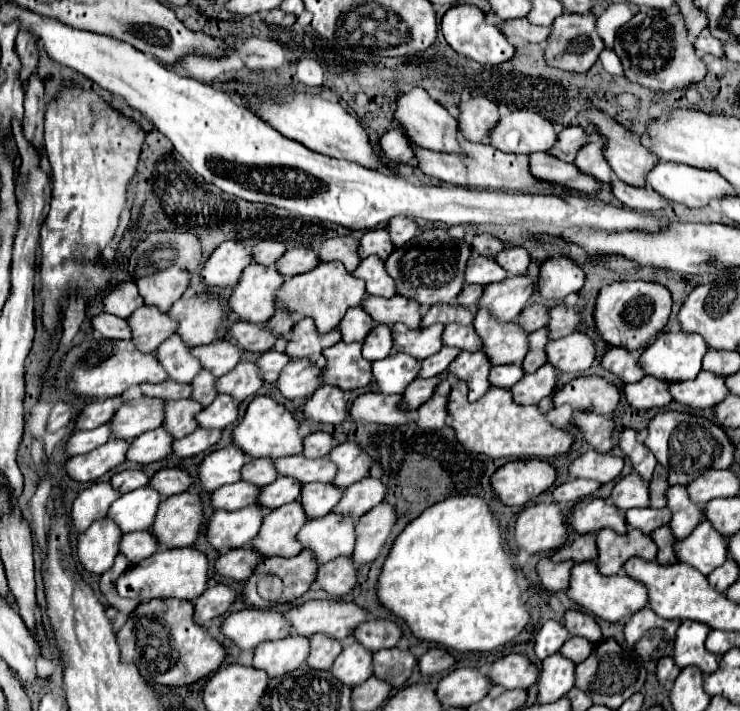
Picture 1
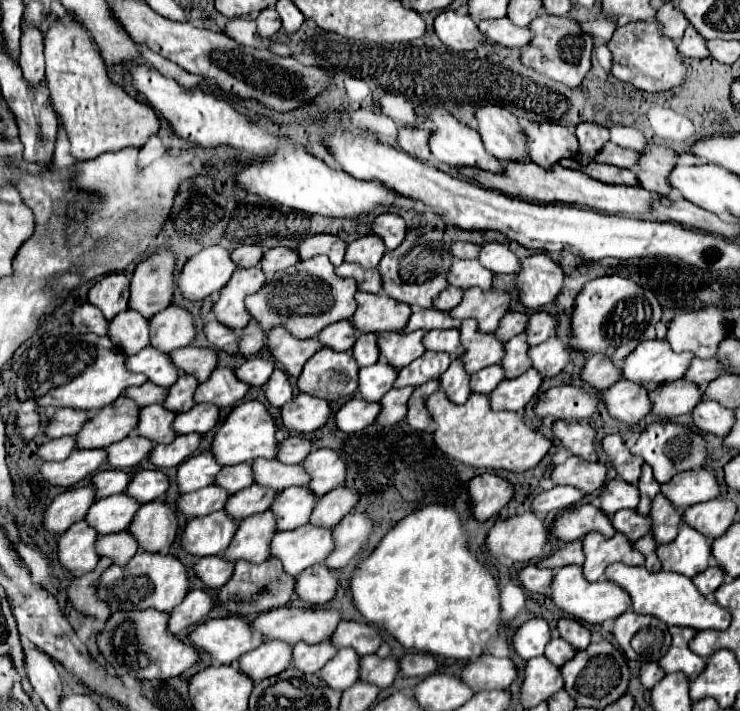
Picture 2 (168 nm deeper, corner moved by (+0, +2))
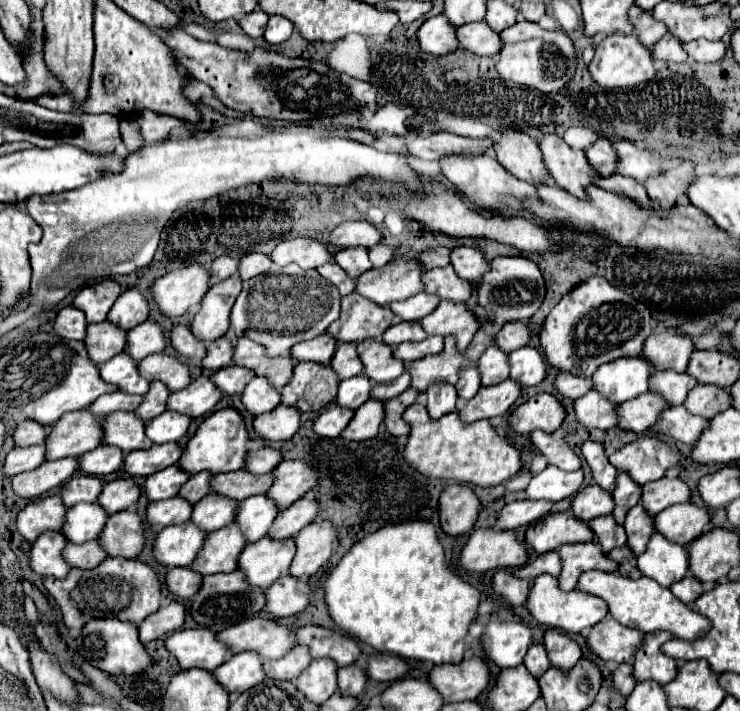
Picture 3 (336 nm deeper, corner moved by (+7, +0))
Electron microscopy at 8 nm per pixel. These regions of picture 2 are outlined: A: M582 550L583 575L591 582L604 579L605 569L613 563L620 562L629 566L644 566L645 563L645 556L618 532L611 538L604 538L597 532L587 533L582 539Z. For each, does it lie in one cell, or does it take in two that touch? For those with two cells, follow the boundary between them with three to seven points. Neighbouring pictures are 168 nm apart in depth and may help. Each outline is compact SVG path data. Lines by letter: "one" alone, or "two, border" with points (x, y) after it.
A: one

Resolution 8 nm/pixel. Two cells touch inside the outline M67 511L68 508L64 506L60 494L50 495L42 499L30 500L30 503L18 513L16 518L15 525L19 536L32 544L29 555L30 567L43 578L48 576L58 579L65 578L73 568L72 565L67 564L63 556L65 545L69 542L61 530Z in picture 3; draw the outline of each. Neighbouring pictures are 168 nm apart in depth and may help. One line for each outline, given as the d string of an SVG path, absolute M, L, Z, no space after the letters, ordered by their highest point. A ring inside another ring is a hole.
M60 494L30 500L18 513L15 524L17 532L25 541L34 544L45 531L61 531L67 511Z
M45 531L32 544L29 561L30 567L43 578L65 578L72 570L72 565L64 560L63 551L68 543L61 531Z

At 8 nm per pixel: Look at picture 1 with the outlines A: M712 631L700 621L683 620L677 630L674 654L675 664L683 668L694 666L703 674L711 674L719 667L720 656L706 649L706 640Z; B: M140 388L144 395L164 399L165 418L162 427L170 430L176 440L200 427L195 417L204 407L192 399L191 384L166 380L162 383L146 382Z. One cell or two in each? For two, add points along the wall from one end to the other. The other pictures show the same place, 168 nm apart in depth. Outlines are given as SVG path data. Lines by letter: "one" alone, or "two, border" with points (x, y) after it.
A: one
B: two, border (191, 398), (168, 399), (164, 401)

